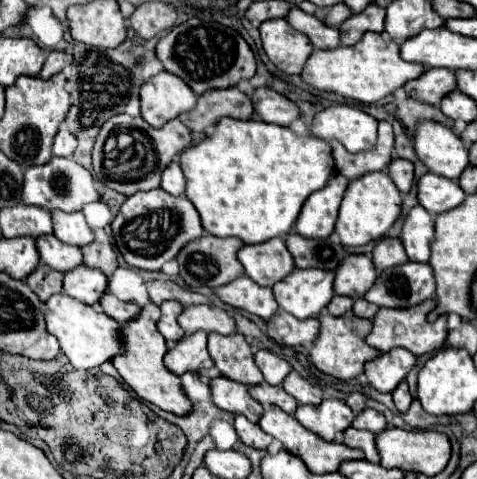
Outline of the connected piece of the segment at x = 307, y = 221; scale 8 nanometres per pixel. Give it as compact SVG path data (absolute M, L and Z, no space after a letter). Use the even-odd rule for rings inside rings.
M334 172L328 180L328 186L312 192L294 224L296 232L304 238L328 238L334 232L334 222L338 216L338 206L342 202L342 194L348 186L348 178L340 172Z

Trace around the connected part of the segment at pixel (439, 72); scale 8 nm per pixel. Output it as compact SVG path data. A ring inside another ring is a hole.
M430 68L420 78L406 82L404 90L420 102L438 106L444 96L448 96L450 92L456 90L456 76L452 70Z

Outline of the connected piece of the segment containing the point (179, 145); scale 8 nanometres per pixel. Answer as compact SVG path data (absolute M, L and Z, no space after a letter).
M116 114L104 122L92 150L92 166L108 188L132 196L140 190L152 190L160 186L160 174L182 150L190 146L190 130L176 118L162 128L152 128L144 118L132 118L128 114Z

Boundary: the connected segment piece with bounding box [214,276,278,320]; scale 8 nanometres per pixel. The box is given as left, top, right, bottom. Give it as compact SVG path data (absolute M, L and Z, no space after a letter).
M240 276L234 282L228 282L226 286L218 286L214 294L224 304L230 304L238 310L246 310L264 320L270 320L270 316L278 310L272 288L256 286L256 282L252 282L248 276Z

